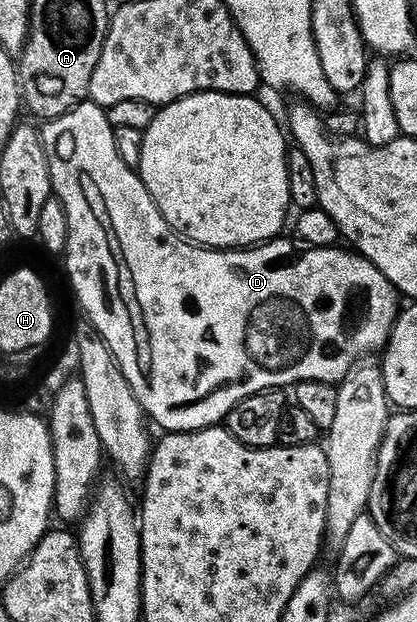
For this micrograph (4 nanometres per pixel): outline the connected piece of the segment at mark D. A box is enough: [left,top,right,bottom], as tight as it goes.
[40,98,399,432]

